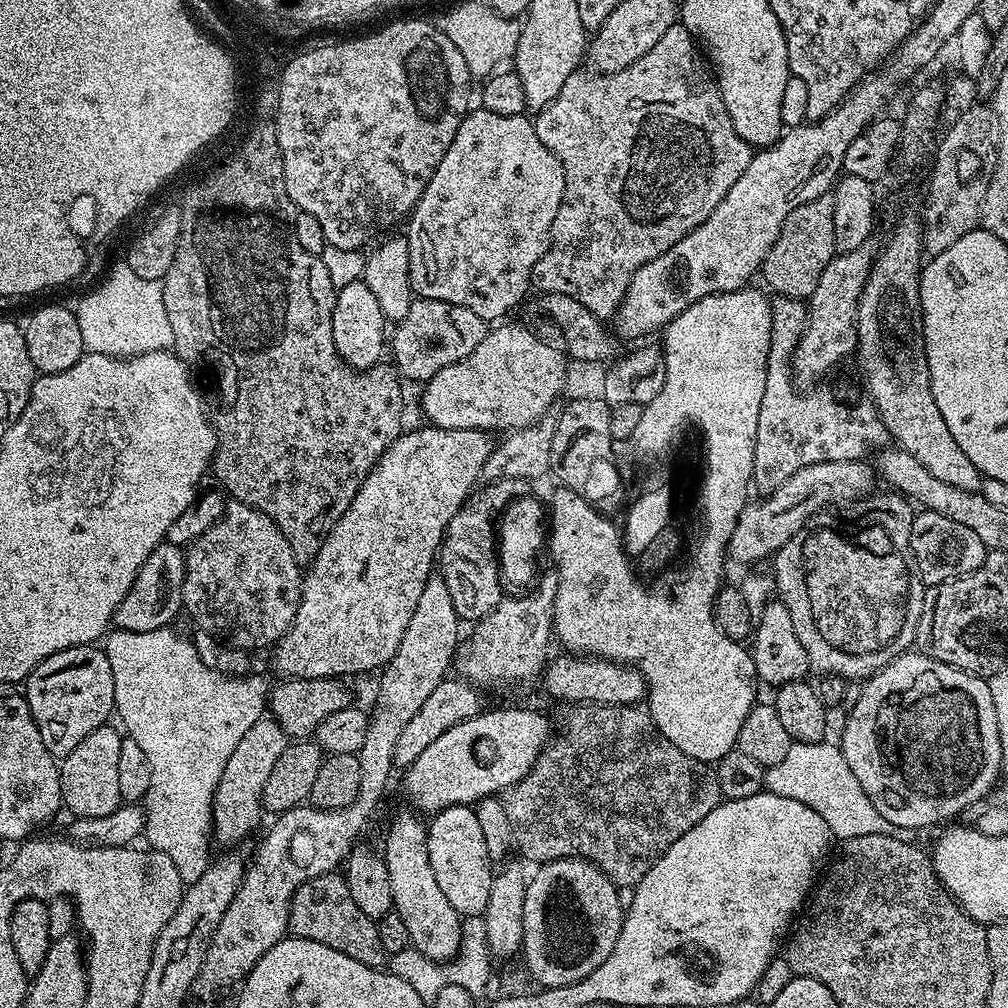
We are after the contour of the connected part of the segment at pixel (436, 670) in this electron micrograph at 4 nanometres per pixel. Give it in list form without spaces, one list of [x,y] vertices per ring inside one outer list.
[[[439,574],[429,576],[426,586],[422,586],[418,606],[414,606],[414,614],[406,626],[406,634],[402,634],[402,642],[398,642],[398,650],[394,658],[389,660],[379,673],[380,693],[376,696],[376,705],[370,708],[366,739],[362,742],[358,753],[362,766],[358,797],[344,808],[320,809],[312,804],[303,804],[279,813],[273,819],[275,821],[259,844],[252,862],[250,860],[245,867],[244,878],[235,892],[234,901],[226,908],[222,921],[218,924],[218,930],[215,931],[215,938],[207,948],[198,978],[192,984],[191,995],[194,998],[196,996],[206,1004],[215,998],[216,992],[230,987],[233,982],[234,986],[245,978],[266,950],[270,950],[271,946],[285,939],[288,932],[289,902],[297,890],[306,881],[312,881],[324,873],[337,871],[343,865],[357,843],[356,838],[373,816],[380,799],[384,796],[384,791],[388,788],[388,779],[391,778],[392,768],[394,769],[396,764],[394,746],[398,746],[398,738],[402,735],[403,728],[413,720],[418,710],[422,710],[422,702],[430,698],[430,694],[445,680],[453,667],[462,643],[460,627],[462,621],[456,615],[454,602],[450,602],[450,586],[446,586],[444,577]]]

